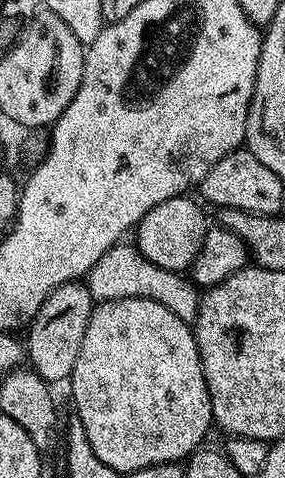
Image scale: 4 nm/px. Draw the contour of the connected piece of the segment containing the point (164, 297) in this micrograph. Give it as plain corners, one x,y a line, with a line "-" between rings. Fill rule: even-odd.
118,244
111,247
103,256
99,256
97,263
89,269
87,285
94,303
110,302
120,298
146,298
155,300
155,304
163,304
179,320
190,324
197,320
197,309
201,303
198,287
184,273
159,268
159,264
151,264
136,248
136,245

